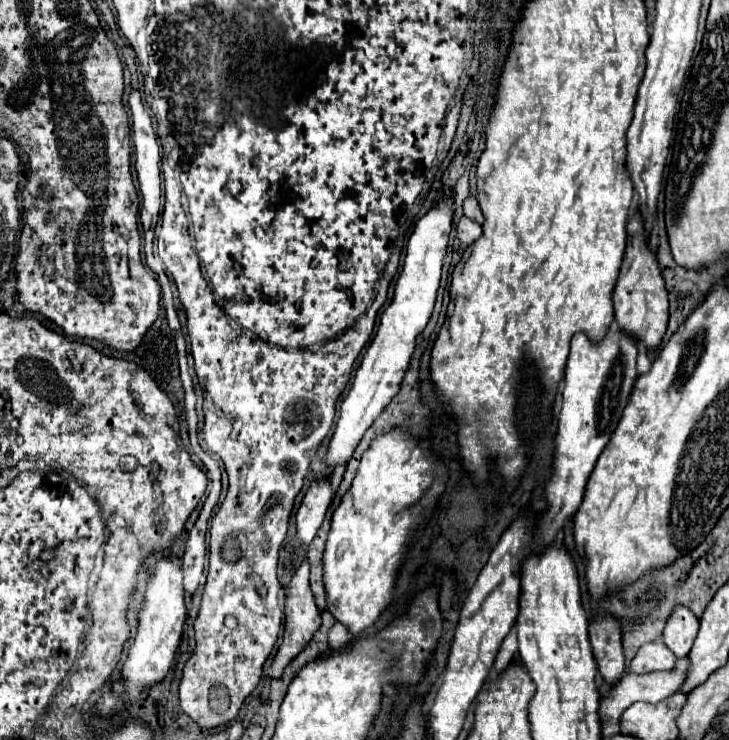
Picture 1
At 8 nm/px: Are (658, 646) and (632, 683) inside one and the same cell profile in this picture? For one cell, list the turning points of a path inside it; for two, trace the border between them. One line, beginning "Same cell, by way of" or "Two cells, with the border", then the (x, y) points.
Two cells, with the border (629, 671), (638, 674), (650, 673), (651, 671), (656, 670), (672, 671), (673, 669), (675, 669), (675, 663), (677, 658)

